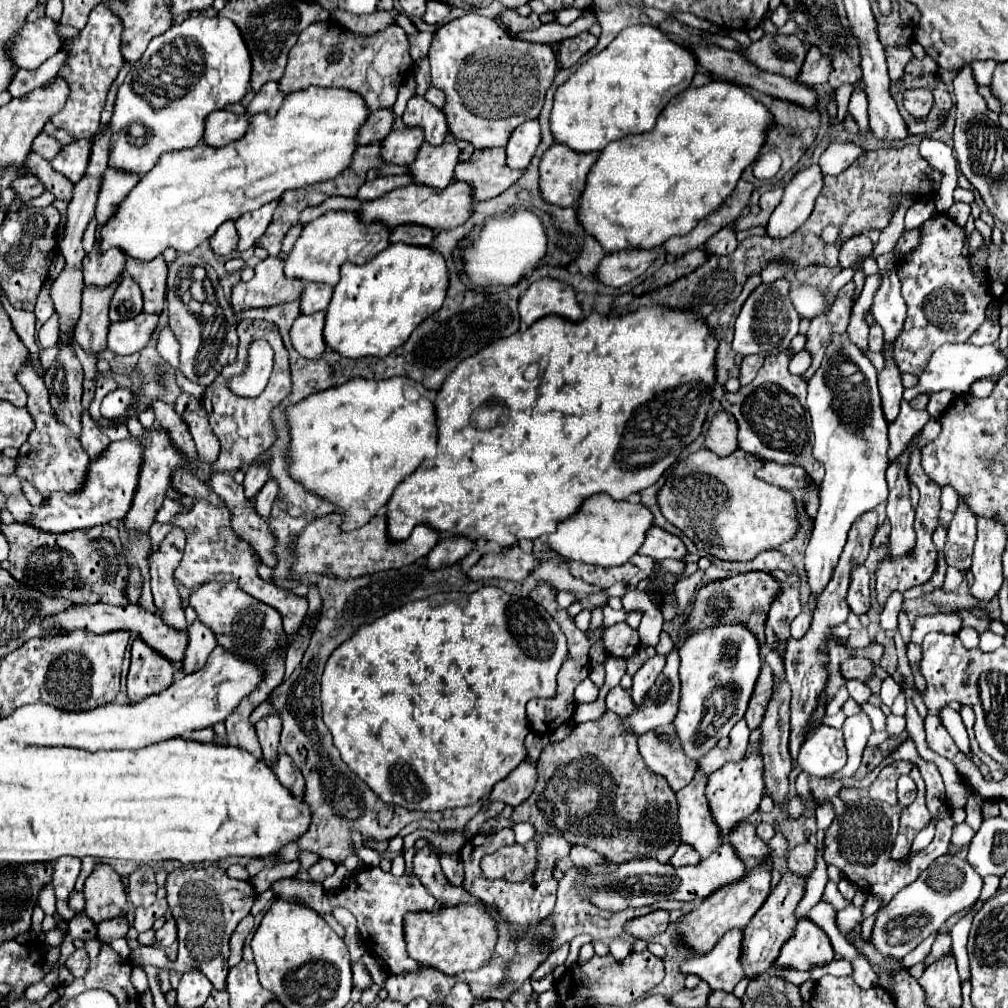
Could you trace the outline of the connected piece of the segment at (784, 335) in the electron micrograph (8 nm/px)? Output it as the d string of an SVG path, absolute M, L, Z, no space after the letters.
M777 279L773 283L761 283L753 289L747 301L741 307L741 313L735 321L735 339L733 349L743 355L777 355L787 349L791 339L797 335L799 321L797 311L793 311L793 303L789 303L791 283L787 279Z

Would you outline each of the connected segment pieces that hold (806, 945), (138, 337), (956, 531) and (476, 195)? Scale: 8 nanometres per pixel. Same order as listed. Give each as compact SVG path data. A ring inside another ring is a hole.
M801 919L793 937L781 947L781 955L777 957L777 969L795 969L795 971L809 971L815 965L823 967L833 961L833 947L815 923L809 919Z
M139 313L131 321L117 321L109 325L107 347L117 355L133 355L151 343L151 335L159 323L157 315Z
M961 501L959 509L949 525L943 553L945 553L947 565L951 565L963 573L969 571L969 567L971 567L971 553L973 553L973 545L977 539L975 523L977 523L975 515Z
M477 149L467 163L459 163L453 171L453 181L463 181L471 187L473 201L487 201L509 189L521 171L513 171L505 163L505 149Z

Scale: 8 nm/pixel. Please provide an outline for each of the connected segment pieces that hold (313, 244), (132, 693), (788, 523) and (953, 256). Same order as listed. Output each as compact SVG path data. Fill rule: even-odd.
M329 211L323 217L303 225L293 251L285 259L285 277L333 285L339 279L339 267L345 261L365 263L389 247L389 229L381 223L361 223L353 211Z
M135 639L131 645L131 667L127 675L127 697L139 703L147 695L161 693L173 683L173 663L157 655L151 647Z
M727 411L715 413L705 437L707 449L691 453L667 471L665 485L657 491L657 501L663 517L683 531L697 549L723 561L749 561L761 551L789 541L797 531L797 517L793 497L785 489L755 477L757 459L737 449L735 425L733 415ZM711 451L733 453L719 457Z
M935 215L923 223L921 245L907 261L897 265L897 271L901 271L901 295L907 303L907 319L893 353L903 373L919 375L939 345L951 341L965 343L985 321L985 309L993 297L989 295L989 287L973 277L969 261L963 257L965 239L963 227L957 227L949 215Z

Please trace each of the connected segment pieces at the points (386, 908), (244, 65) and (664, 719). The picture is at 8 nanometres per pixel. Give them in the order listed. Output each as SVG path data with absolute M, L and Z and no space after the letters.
M367 867L365 871L351 875L347 885L337 893L325 891L319 883L303 883L299 879L281 879L271 889L285 901L299 899L303 905L315 909L317 913L331 913L333 907L349 909L357 919L357 929L365 947L373 955L377 955L391 973L415 971L419 967L417 963L413 963L413 959L409 959L405 951L403 915L409 911L431 911L437 901L433 899L433 895L429 895L429 891L425 891L421 881L413 873L403 873L401 877L395 877L381 871L381 867Z
M187 17L167 33L157 35L117 89L109 167L145 175L161 153L195 147L203 135L205 117L215 109L239 103L247 93L249 77L249 51L237 25L225 17Z
M673 649L667 655L665 669L657 677L643 707L637 709L633 715L623 717L629 731L643 735L643 733L653 731L661 725L673 723L673 719L679 711L679 675L677 675L677 669L679 669L679 655L677 655L677 649Z

